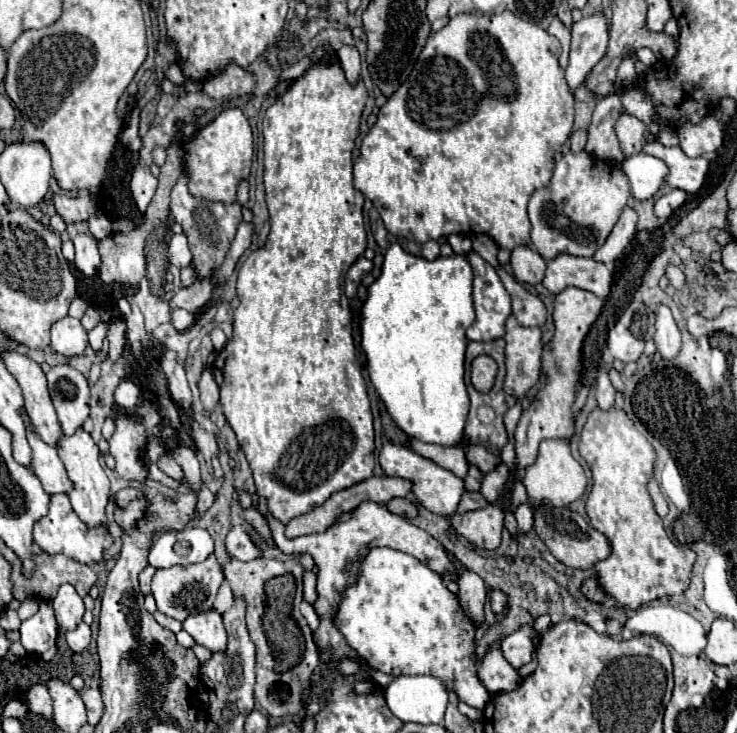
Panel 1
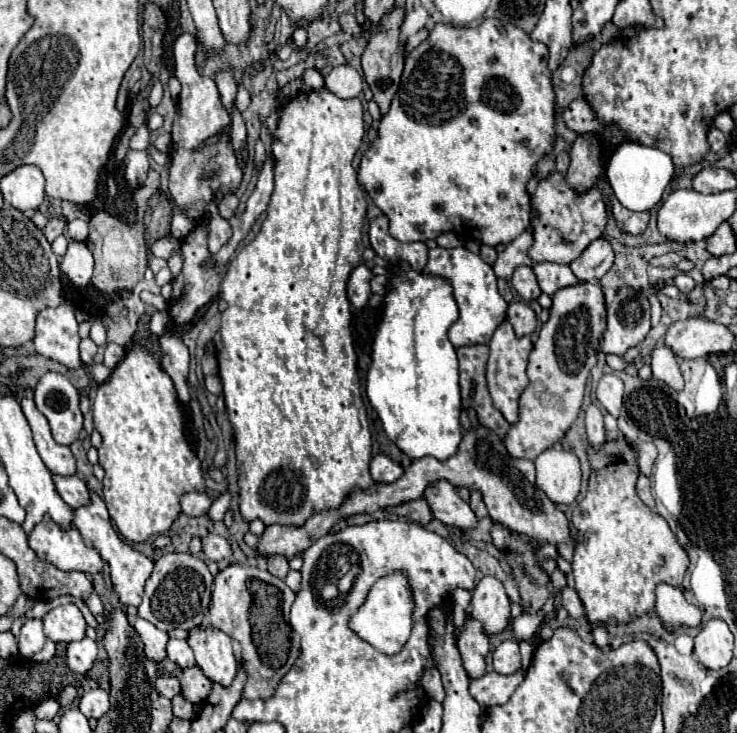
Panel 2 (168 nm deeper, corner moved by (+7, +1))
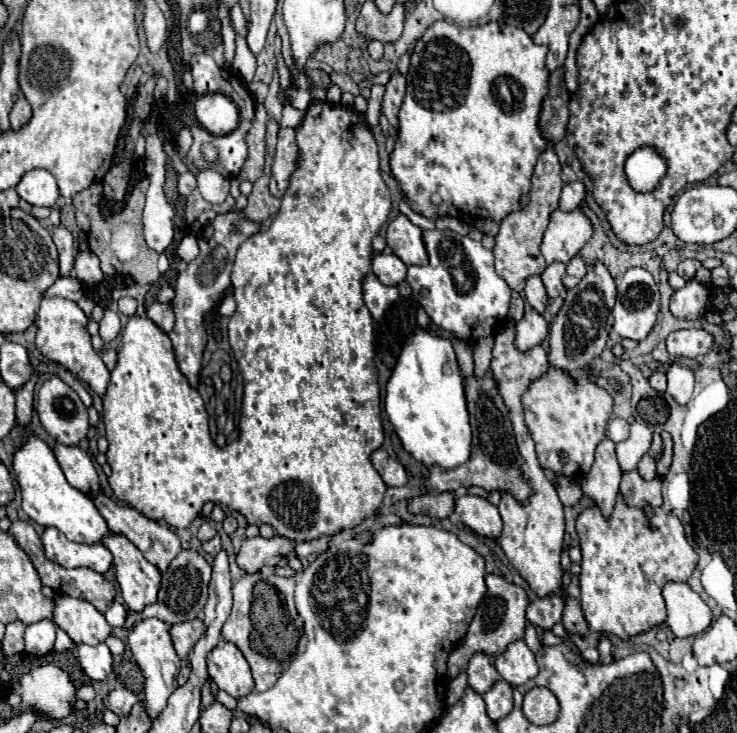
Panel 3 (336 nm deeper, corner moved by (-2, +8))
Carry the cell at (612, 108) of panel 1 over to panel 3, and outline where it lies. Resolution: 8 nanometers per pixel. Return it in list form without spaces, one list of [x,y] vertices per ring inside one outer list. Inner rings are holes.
[[[572,181],[568,185],[564,185],[562,189],[562,197],[560,197],[560,209],[570,211],[574,207],[578,207],[586,197],[586,185],[582,181]]]

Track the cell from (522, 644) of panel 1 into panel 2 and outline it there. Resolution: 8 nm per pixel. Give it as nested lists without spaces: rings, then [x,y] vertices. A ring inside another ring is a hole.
[[[501,642],[495,652],[493,652],[493,670],[499,674],[515,674],[521,670],[521,656],[519,656],[519,646],[517,642]]]

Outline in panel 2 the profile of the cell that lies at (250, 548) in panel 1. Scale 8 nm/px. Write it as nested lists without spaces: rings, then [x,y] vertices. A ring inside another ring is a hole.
[[[209,534],[203,542],[203,554],[209,558],[209,560],[215,560],[215,562],[221,562],[221,560],[227,560],[231,556],[231,546],[225,538],[221,536],[215,536],[215,534]]]

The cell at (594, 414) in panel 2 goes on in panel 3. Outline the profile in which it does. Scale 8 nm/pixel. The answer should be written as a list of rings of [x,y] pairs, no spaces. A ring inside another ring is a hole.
[[[604,437],[596,447],[596,459],[590,473],[582,477],[584,495],[592,497],[606,517],[612,513],[612,507],[616,503],[618,485],[622,477],[622,469],[616,461],[614,447],[616,443],[610,437]]]

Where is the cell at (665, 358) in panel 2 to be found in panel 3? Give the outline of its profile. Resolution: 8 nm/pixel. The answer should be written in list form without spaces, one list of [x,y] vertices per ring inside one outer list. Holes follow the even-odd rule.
[[[670,363],[668,365],[668,393],[682,405],[686,405],[692,397],[694,389],[694,371],[690,367]]]

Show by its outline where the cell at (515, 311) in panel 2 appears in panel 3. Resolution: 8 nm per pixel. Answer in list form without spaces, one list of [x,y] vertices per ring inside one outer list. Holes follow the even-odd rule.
[[[528,309],[526,315],[516,323],[516,347],[530,349],[532,345],[540,345],[548,337],[548,323],[536,311]]]

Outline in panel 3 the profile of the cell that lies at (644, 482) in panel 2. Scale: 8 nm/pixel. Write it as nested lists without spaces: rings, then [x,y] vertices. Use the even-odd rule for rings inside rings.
[[[644,455],[638,463],[638,473],[644,481],[652,481],[656,477],[656,461],[650,455]]]

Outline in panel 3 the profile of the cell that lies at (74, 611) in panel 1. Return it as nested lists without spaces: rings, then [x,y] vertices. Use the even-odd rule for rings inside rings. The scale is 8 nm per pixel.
[[[56,595],[52,621],[66,631],[74,643],[96,645],[112,633],[112,627],[94,605],[70,595]]]

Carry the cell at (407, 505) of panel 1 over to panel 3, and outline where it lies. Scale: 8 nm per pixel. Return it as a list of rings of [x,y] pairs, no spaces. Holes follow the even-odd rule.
[[[454,493],[418,495],[408,501],[408,511],[414,515],[430,515],[434,519],[446,519],[454,511]]]

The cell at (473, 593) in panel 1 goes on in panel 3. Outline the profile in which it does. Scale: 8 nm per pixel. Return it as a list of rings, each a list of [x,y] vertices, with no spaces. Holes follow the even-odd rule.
[[[476,653],[468,663],[468,685],[478,693],[486,693],[500,675],[494,669],[494,657],[486,653]]]

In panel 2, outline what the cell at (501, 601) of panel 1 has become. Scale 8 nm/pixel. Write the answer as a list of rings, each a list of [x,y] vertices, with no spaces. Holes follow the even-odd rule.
[[[483,576],[471,598],[469,616],[483,624],[487,636],[501,634],[511,620],[511,600],[505,594],[503,584],[493,576]]]

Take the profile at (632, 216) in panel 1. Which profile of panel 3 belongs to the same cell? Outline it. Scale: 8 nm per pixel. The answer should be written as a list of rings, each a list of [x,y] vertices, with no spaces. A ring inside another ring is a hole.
[[[576,255],[576,257],[568,263],[568,267],[566,267],[564,287],[566,287],[566,289],[570,289],[570,287],[578,285],[578,283],[580,283],[580,279],[586,275],[586,271],[588,271],[588,265],[584,263],[584,259],[582,259],[580,255]]]

